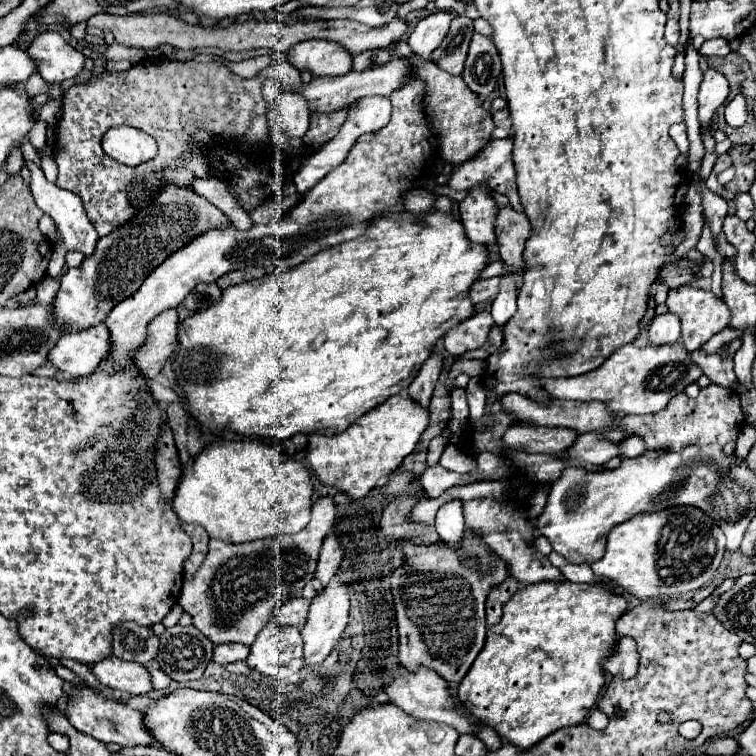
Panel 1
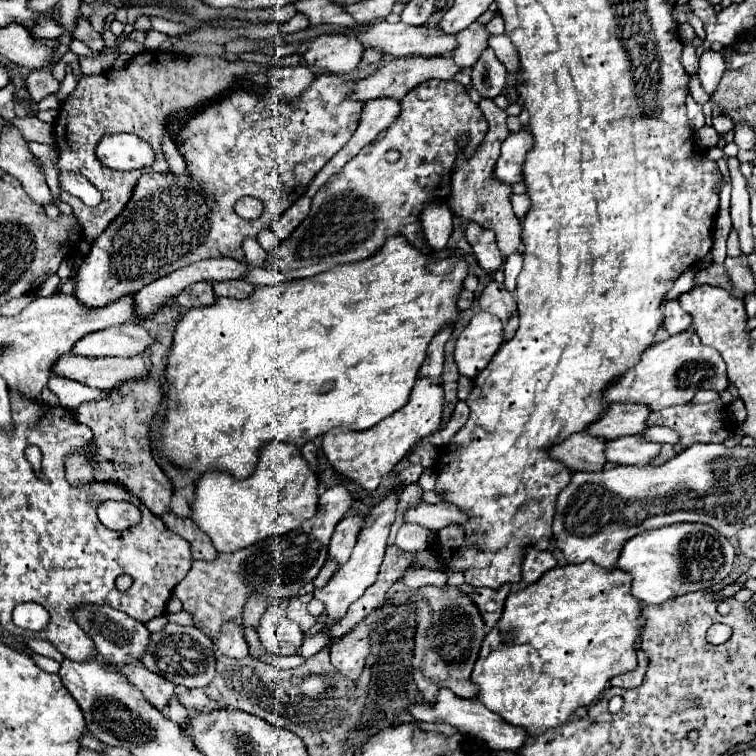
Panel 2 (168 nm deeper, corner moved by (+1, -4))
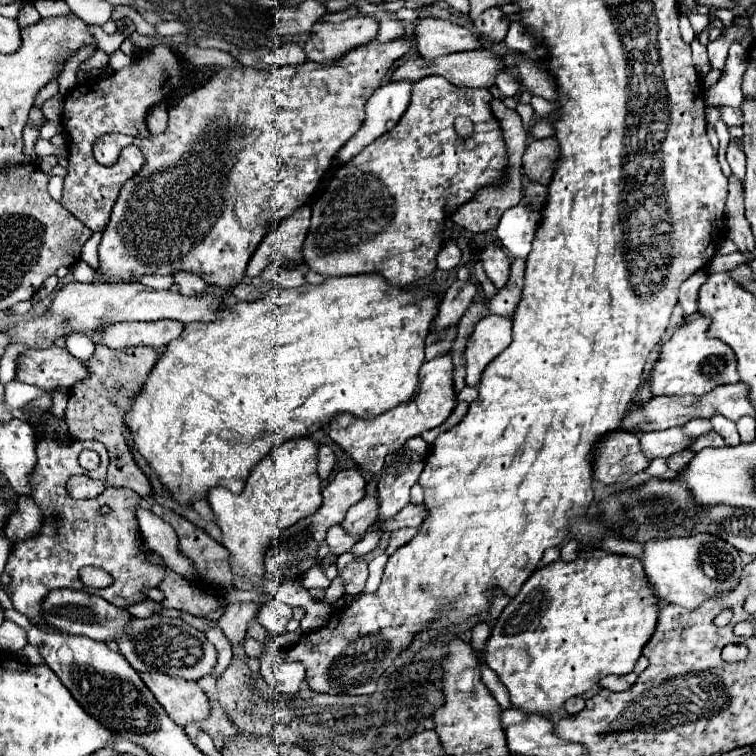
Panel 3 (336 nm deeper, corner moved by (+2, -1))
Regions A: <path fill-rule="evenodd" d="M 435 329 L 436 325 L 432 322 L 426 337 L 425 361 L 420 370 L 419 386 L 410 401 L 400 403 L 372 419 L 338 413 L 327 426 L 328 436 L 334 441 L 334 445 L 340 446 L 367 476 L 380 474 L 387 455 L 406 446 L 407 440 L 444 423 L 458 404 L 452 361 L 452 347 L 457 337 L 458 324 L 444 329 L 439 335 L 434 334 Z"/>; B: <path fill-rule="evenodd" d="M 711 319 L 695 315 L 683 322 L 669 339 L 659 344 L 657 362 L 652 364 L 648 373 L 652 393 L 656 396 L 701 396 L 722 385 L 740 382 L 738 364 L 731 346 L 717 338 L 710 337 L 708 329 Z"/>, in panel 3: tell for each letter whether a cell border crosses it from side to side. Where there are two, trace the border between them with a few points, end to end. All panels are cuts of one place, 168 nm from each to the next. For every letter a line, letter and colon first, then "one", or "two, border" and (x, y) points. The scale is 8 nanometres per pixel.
A: one
B: one

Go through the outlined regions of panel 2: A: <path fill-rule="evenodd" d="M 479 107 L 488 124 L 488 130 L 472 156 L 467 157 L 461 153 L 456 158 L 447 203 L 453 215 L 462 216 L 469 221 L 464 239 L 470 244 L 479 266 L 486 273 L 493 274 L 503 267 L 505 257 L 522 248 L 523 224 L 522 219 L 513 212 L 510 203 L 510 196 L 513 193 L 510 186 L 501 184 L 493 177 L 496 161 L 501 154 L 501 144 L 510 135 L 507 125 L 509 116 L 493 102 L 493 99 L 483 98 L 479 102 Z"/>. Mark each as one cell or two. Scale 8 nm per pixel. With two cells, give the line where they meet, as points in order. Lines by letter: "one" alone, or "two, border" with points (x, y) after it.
A: two, border (469, 221), (475, 220), (491, 231), (497, 248), (504, 257)

